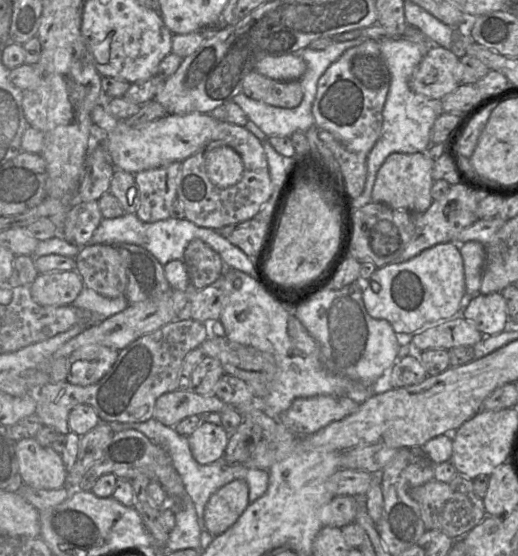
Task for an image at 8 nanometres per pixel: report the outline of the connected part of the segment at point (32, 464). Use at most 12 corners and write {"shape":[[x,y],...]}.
{"shape":[[29,437],[16,442],[25,485],[65,486],[67,471],[51,446]]}

